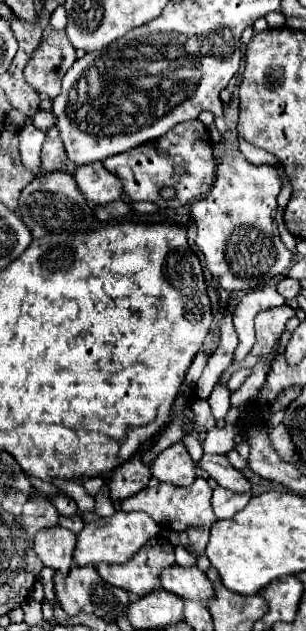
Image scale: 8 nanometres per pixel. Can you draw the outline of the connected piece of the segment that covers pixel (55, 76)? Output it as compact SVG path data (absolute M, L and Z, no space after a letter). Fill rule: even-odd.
M50 29L40 47L32 53L26 65L26 81L38 91L56 97L60 93L60 81L76 61L76 49L66 39L64 31Z

